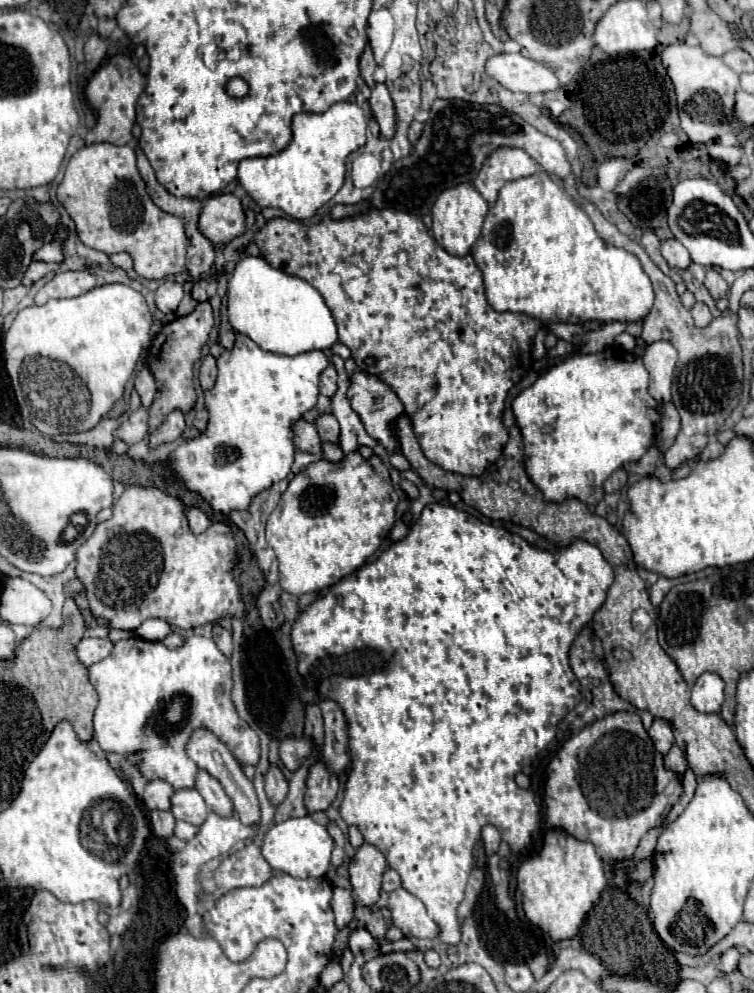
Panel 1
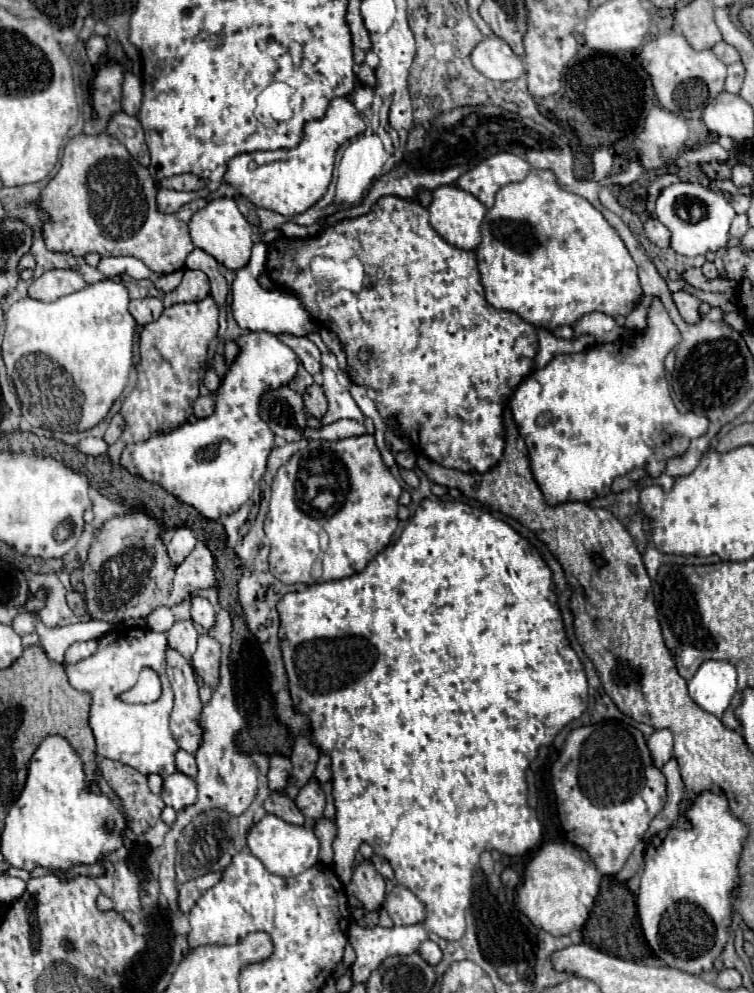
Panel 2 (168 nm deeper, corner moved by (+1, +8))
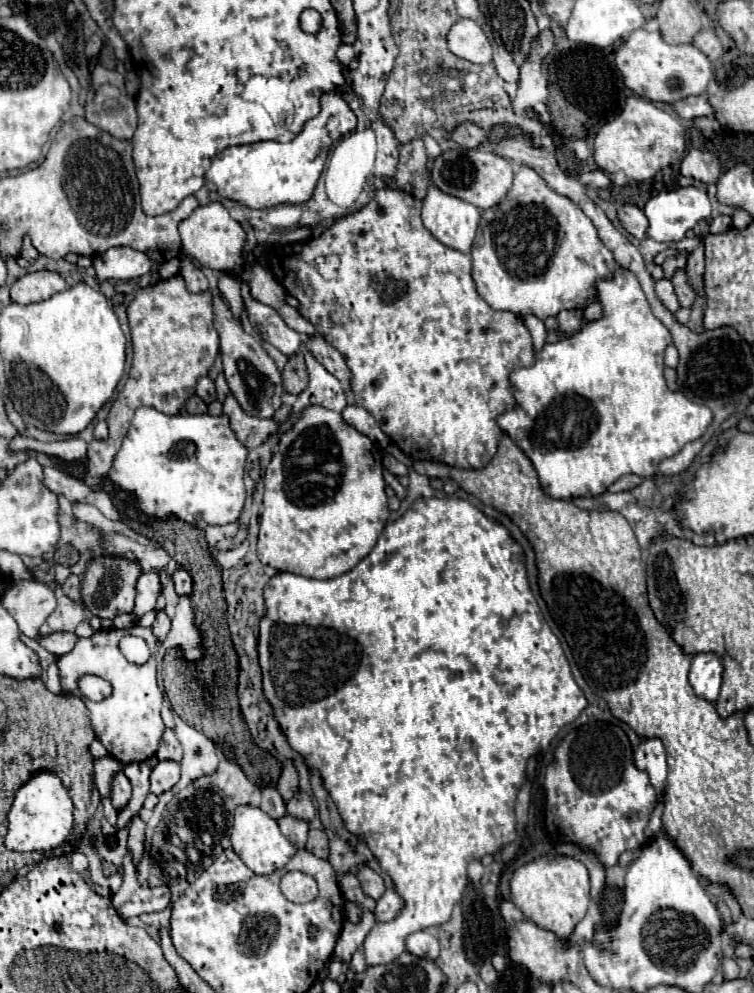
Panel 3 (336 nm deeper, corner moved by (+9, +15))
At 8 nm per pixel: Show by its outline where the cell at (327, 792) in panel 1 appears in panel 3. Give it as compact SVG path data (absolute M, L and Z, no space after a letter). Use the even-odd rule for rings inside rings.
M299 791L291 801L287 801L287 815L295 817L295 819L303 819L303 821L313 821L315 819L315 805L311 801L311 797L303 791Z

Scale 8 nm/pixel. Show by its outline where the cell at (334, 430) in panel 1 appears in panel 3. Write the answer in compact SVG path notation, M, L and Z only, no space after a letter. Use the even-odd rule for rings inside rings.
M303 355L289 357L283 371L281 371L281 377L283 377L285 391L289 391L293 395L299 395L307 385L307 369L305 369Z

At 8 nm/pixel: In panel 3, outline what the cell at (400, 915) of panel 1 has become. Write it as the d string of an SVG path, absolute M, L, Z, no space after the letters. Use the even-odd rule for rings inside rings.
M387 889L383 893L383 897L377 901L377 907L373 911L375 921L381 921L381 923L383 921L391 921L401 911L401 905L403 905L403 901L401 901L399 893L393 891L393 889Z

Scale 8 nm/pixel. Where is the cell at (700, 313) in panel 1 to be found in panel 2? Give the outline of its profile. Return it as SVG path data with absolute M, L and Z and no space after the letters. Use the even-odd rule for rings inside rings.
M677 292L677 294L673 294L673 300L685 322L695 324L699 320L699 306L701 306L699 298L695 298L687 292Z

